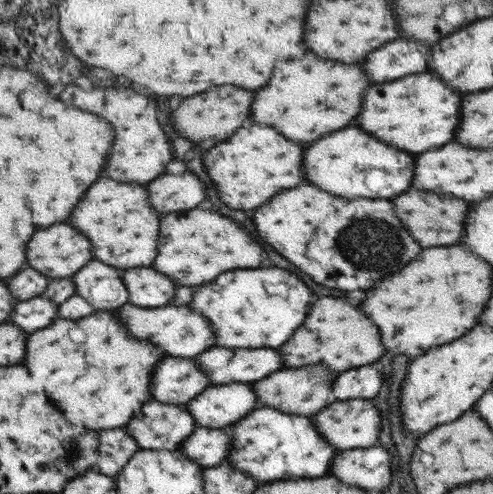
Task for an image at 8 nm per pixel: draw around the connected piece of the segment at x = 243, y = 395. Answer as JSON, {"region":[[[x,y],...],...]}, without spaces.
{"region":[[[230,383],[209,387],[203,391],[197,398],[186,404],[186,409],[197,420],[196,426],[208,428],[227,428],[230,425],[237,424],[242,418],[245,418],[252,410],[258,408],[257,395],[255,389],[250,383]]]}

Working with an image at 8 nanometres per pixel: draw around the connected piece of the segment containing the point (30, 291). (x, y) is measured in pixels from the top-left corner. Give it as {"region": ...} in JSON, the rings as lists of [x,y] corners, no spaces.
{"region":[[[26,266],[6,280],[10,295],[18,301],[25,301],[41,296],[44,288],[48,286],[49,278],[40,271]]]}

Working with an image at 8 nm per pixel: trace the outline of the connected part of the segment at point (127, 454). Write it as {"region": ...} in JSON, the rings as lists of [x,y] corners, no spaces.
{"region":[[[126,426],[98,431],[98,441],[99,458],[94,470],[111,477],[122,472],[128,460],[140,451]]]}

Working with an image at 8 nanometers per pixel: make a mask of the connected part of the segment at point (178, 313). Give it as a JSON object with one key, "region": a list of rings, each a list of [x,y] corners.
{"region":[[[123,304],[116,309],[120,317],[120,325],[132,333],[136,339],[148,339],[160,347],[166,356],[194,359],[198,354],[214,347],[214,329],[210,321],[201,312],[194,311],[188,305],[175,306],[168,304],[163,307],[142,308],[130,304]]]}

